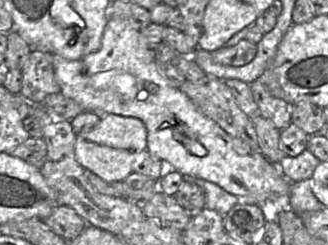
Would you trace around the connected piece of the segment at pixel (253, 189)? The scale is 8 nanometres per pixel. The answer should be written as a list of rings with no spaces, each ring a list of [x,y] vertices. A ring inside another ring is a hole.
[[[109,17],[107,24],[105,25],[101,45],[98,50],[92,52],[79,60],[67,60],[58,55],[52,55],[53,68],[55,79],[60,87],[60,92],[67,98],[75,100],[79,103],[85,111],[91,111],[103,114],[116,114],[125,117],[134,117],[140,119],[147,130],[147,151],[153,159],[160,160],[168,163],[174,170],[183,175],[184,178],[200,178],[212,183],[217,184],[225,191],[238,197],[239,203],[253,203],[260,206],[262,211],[265,213],[266,222],[270,220],[276,220],[278,213],[289,208],[290,201],[290,181],[281,173],[279,166],[271,163],[260,151],[254,151],[250,146],[239,138],[233,137],[226,133],[219,125],[213,120],[204,116],[193,104],[193,102],[182,93],[179,89],[173,88],[163,78],[157,69],[156,59],[151,47],[144,35],[141,32],[142,29],[136,29],[132,27],[128,22]]]

